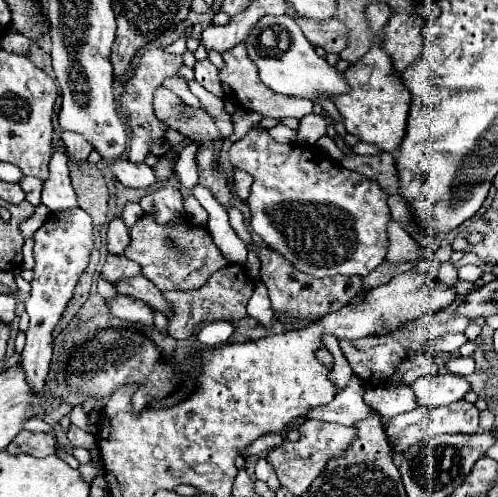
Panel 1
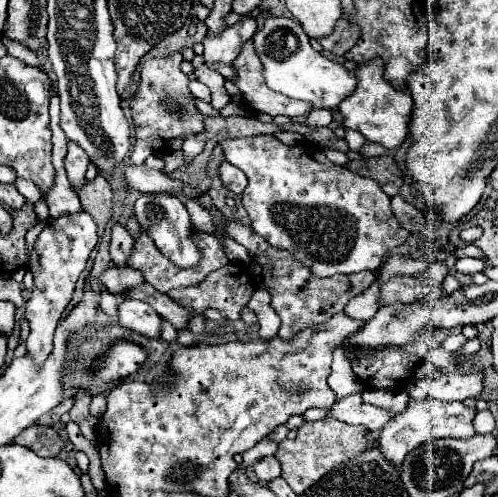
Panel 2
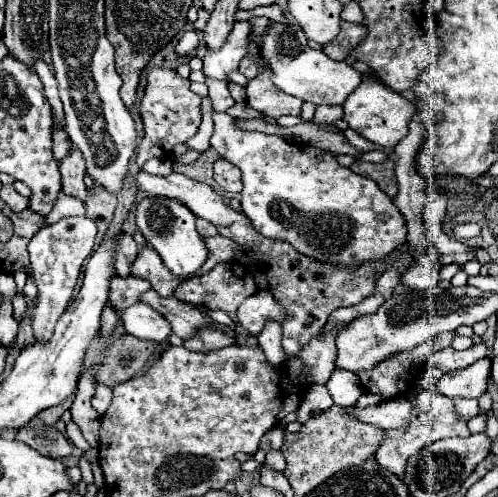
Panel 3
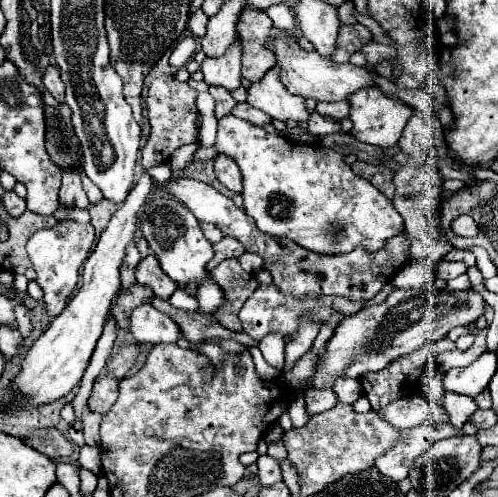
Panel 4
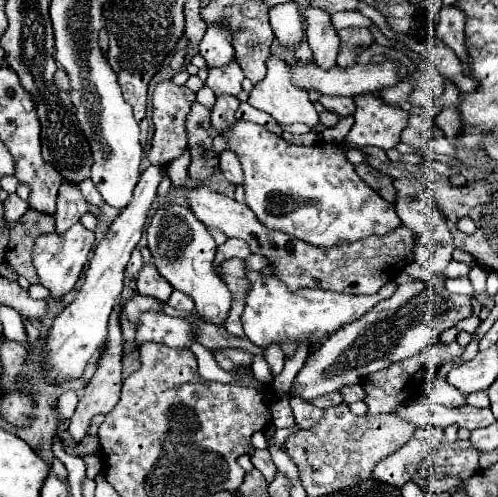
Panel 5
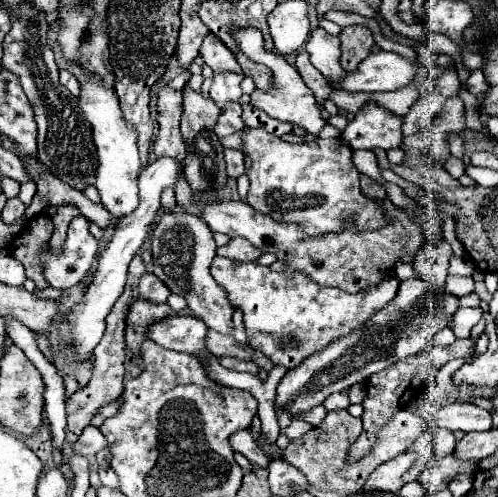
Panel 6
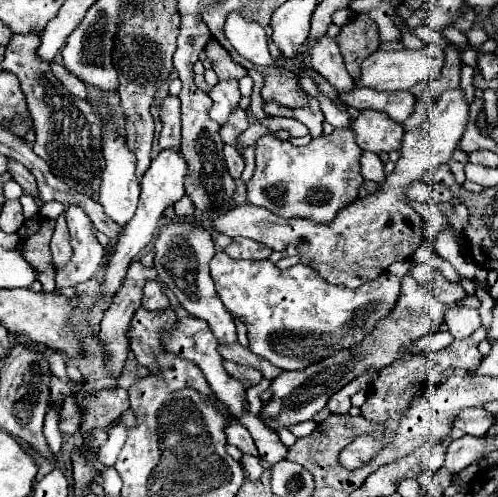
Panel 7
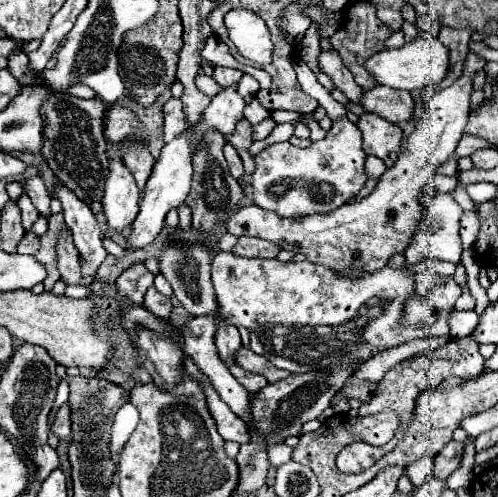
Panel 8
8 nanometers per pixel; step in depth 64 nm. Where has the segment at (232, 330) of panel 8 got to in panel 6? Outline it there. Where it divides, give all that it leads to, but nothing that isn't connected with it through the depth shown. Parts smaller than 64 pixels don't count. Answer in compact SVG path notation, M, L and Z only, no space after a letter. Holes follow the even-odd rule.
M182 208L168 210L160 214L158 222L152 226L152 272L174 292L188 300L188 308L196 318L216 332L232 334L232 304L226 298L224 288L212 278L210 264L216 256L216 242L212 230L196 214L190 214Z

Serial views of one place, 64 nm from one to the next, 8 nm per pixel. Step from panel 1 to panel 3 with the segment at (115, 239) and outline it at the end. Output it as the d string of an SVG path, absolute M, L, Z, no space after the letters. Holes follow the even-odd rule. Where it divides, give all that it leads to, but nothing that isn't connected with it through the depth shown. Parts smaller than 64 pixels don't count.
M122 232L118 238L120 238L120 240L118 240L120 244L118 244L118 248L116 248L116 264L114 264L114 268L116 268L116 274L118 274L118 276L128 276L128 274L130 274L132 260L134 260L136 254L138 254L138 244L136 244L134 238L132 238L130 234L126 234L126 232Z

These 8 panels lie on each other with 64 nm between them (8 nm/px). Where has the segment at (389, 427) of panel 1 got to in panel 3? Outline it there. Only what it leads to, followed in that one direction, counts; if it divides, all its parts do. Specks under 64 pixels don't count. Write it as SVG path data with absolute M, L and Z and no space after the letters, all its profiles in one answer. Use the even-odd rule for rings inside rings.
M428 388L426 392L418 394L414 398L414 412L412 412L412 418L400 426L400 428L394 428L394 430L388 430L378 452L376 452L376 460L382 468L390 470L390 472L396 472L396 476L402 476L404 474L404 464L406 460L420 452L420 448L424 448L426 444L432 444L436 440L442 440L446 438L448 434L450 436L470 436L470 430L466 426L466 420L462 420L454 408L454 402L448 400L446 396L436 396L436 392L432 392L432 388Z

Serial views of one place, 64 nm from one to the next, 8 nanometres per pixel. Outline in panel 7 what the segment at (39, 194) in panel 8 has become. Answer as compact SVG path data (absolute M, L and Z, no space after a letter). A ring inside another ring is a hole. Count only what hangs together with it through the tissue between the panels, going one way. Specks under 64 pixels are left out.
M8 158L8 174L26 190L26 192L30 192L34 198L38 196L38 186L36 186L36 180L34 180L34 176L18 162L18 160L12 160L12 158Z

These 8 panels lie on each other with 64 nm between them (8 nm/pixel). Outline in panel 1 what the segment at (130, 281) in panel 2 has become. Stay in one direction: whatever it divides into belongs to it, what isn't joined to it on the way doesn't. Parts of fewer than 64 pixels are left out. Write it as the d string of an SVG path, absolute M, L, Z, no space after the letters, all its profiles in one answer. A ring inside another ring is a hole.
M108 254L106 264L102 266L100 276L106 278L108 282L116 282L116 280L124 280L124 278L132 278L140 274L140 266L132 260L128 260L126 256L116 256L116 254Z

